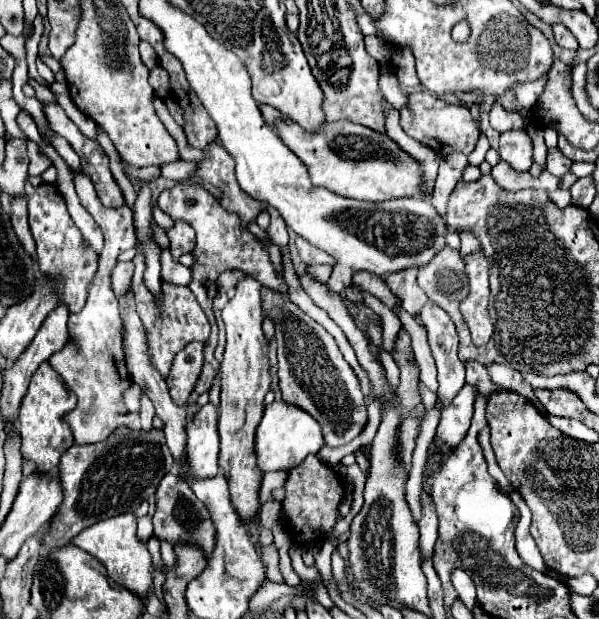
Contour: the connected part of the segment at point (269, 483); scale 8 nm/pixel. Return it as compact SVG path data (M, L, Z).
M265 472L263 482L261 482L261 502L267 502L267 498L271 496L271 490L281 488L287 480L287 472Z

